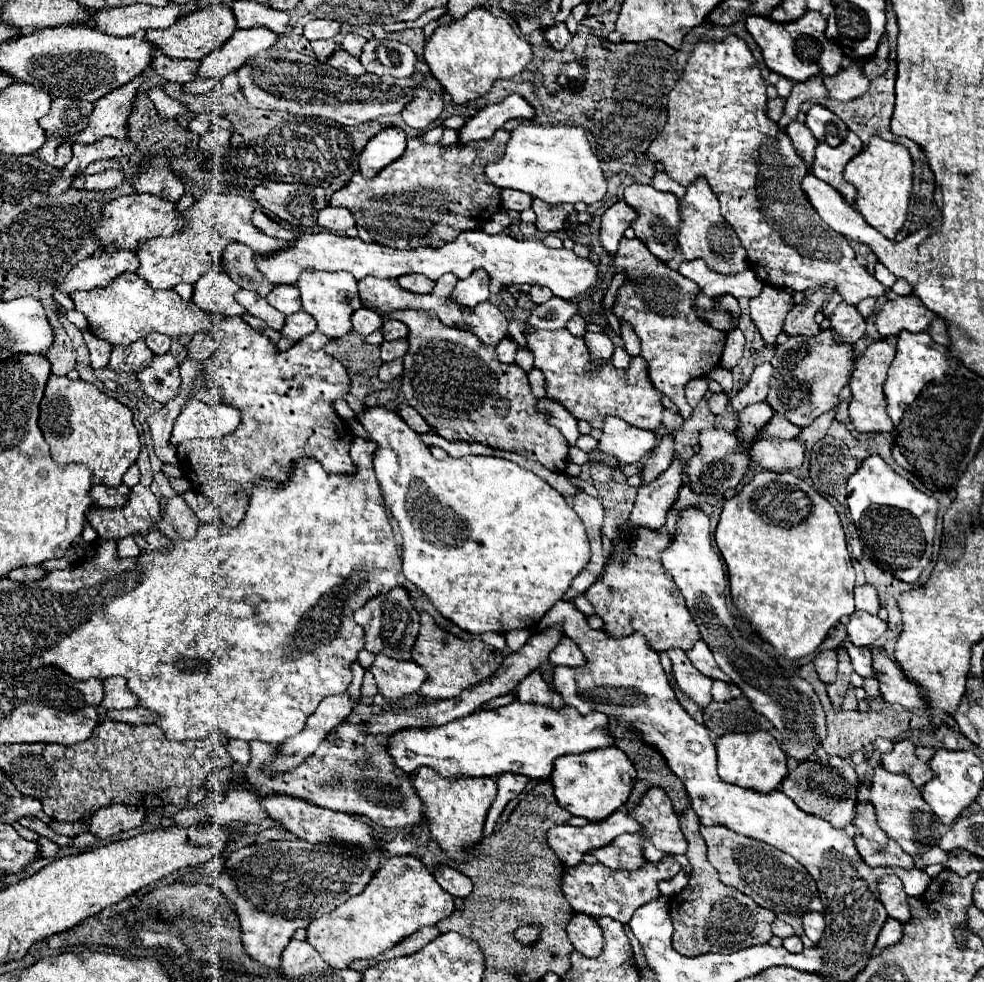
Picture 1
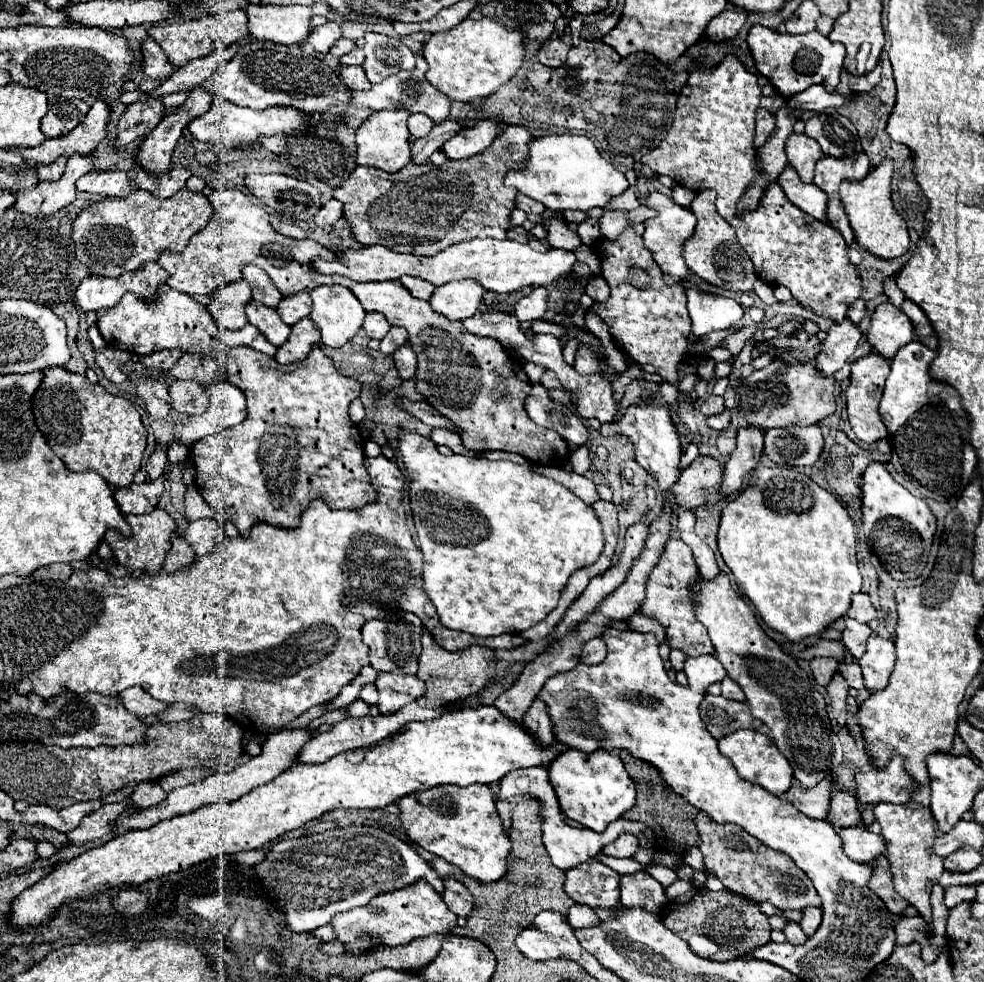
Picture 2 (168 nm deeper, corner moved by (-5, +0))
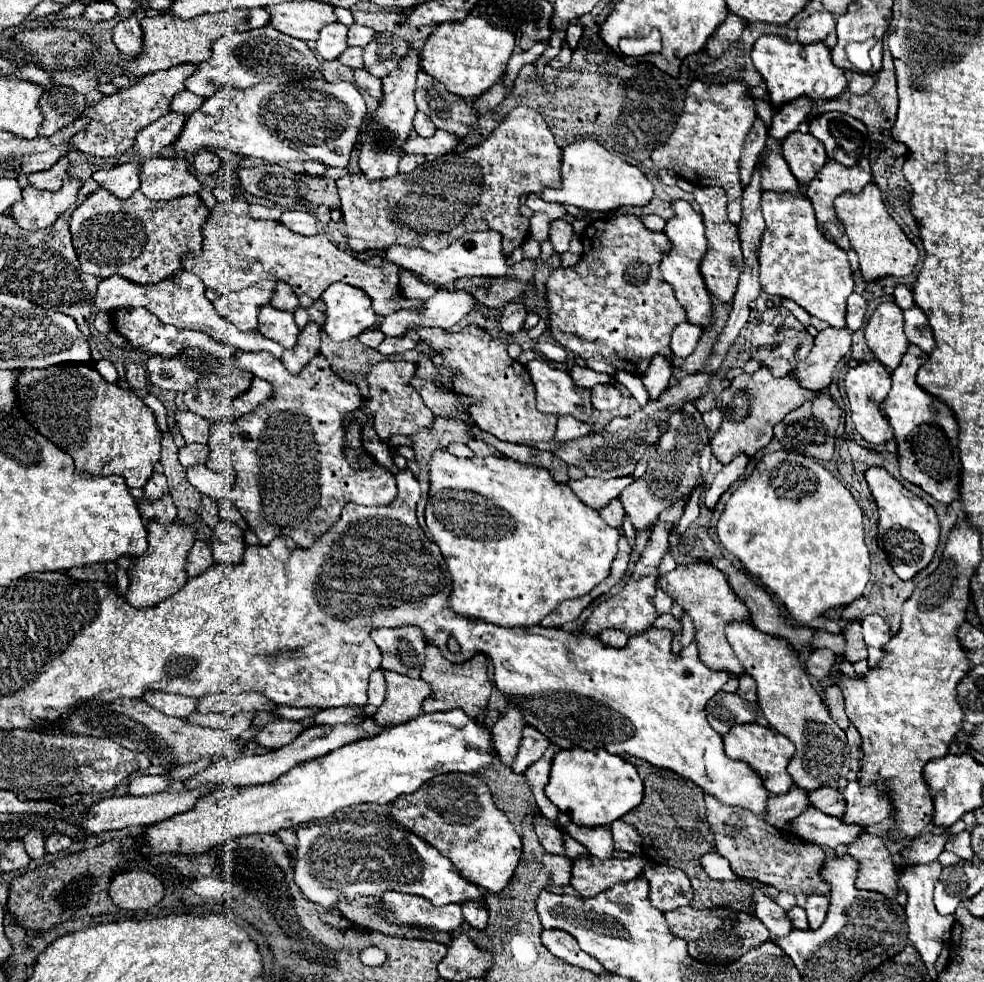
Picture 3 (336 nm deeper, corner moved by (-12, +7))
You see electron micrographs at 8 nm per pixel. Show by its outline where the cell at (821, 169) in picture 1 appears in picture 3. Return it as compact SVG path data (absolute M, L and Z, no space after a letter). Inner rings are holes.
M868 158L858 160L856 166L852 166L852 168L844 168L844 164L834 164L834 160L828 160L824 164L824 168L820 168L820 172L812 180L812 184L808 184L808 188L806 188L806 196L810 198L810 202L816 210L816 220L818 220L820 230L844 250L850 250L850 244L848 244L848 234L844 232L844 228L840 228L840 220L836 220L834 198L844 192L860 192L870 180L872 180L872 170L870 170Z

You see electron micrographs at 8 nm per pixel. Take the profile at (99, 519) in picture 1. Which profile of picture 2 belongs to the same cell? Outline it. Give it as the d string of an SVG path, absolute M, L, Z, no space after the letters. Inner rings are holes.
M155 509L149 515L127 515L125 519L131 525L133 537L125 539L123 535L119 535L113 529L109 529L107 535L105 535L105 541L113 549L117 563L123 565L127 569L127 573L135 575L135 577L139 577L141 573L157 573L157 571L161 571L165 555L171 549L171 541L173 541L175 533L177 533L177 523L173 521L173 517L169 517L167 511L163 511L163 509Z

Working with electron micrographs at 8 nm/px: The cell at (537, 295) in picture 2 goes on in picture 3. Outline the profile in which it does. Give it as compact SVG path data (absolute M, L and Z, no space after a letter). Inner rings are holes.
M510 302L508 306L504 306L502 310L502 318L500 318L500 328L508 334L516 332L522 328L524 320L526 320L526 306L518 304L518 302Z

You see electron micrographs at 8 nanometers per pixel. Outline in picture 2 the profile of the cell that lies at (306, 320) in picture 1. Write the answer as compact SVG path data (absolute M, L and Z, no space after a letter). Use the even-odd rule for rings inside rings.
M309 317L301 319L299 323L295 323L291 327L291 335L287 339L287 343L277 351L275 359L281 365L289 365L289 363L299 363L301 359L305 359L309 355L309 351L319 343L319 335L317 329L313 327L313 321Z

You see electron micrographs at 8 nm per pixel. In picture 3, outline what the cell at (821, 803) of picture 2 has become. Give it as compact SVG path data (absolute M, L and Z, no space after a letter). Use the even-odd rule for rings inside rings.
M792 788L786 794L772 796L768 800L768 824L782 828L784 822L800 816L800 812L806 812L810 808L808 804L808 792L802 788Z

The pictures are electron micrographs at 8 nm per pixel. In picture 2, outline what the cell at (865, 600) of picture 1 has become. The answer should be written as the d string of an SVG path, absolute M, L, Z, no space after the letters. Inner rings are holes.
M857 593L857 595L853 597L851 609L847 611L847 617L853 617L853 619L857 619L857 621L861 621L861 623L873 621L873 619L877 617L877 611L875 611L875 607L873 607L869 595Z

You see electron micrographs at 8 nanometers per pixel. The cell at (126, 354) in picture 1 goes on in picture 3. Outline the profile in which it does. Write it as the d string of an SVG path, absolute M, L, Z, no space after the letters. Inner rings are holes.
M174 410L174 412L170 414L170 418L172 418L174 424L178 426L178 430L180 430L180 434L184 436L186 442L198 442L198 444L206 444L206 442L208 442L210 424L208 424L204 418L200 418L198 414Z

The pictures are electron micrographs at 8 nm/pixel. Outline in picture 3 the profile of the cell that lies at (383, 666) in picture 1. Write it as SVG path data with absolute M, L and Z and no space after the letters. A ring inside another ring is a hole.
M384 670L386 676L386 700L374 714L382 726L394 726L408 722L422 712L422 702L430 696L428 682L422 678L410 678L392 670Z

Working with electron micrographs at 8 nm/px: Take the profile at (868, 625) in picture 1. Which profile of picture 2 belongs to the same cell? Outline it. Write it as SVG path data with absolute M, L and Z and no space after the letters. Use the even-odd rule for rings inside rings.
M845 619L847 627L843 631L843 645L847 647L847 651L851 653L851 657L859 659L863 653L865 653L865 643L867 643L867 637L869 635L877 635L869 625L863 625L855 619Z

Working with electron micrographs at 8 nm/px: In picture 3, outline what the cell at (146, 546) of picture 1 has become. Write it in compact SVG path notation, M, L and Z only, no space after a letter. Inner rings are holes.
M196 540L194 546L188 552L188 558L186 558L186 572L188 572L188 576L192 578L192 576L204 572L204 568L208 568L210 564L214 564L214 560L212 560L208 542Z

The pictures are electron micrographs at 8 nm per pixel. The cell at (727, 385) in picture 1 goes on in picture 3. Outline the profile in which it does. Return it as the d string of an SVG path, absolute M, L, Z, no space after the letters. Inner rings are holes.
M764 366L752 374L742 372L740 376L736 376L732 380L730 388L726 388L720 394L720 410L722 410L724 420L722 420L720 430L710 440L714 456L722 464L728 464L738 452L754 456L760 448L764 448L772 440L772 428L788 412L792 412L794 408L804 404L804 400L814 400L816 396L820 396L820 392L822 390L800 388L800 384L796 384L796 380L792 380L792 374L788 374L784 378L776 378Z

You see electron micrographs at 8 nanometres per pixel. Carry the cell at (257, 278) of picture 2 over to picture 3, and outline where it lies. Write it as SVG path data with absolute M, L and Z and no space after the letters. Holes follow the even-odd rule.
M276 282L276 292L272 294L272 300L270 304L278 310L296 310L300 304L298 304L298 298L296 294L292 292L292 286L290 284L284 284L284 282Z

